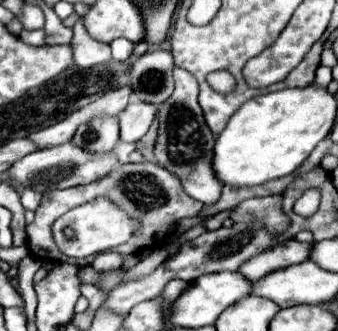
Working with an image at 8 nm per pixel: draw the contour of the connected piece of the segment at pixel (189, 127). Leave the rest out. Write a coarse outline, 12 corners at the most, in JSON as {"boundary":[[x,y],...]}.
{"boundary":[[174,70],[160,104],[158,164],[202,204],[220,200],[198,82]]}

